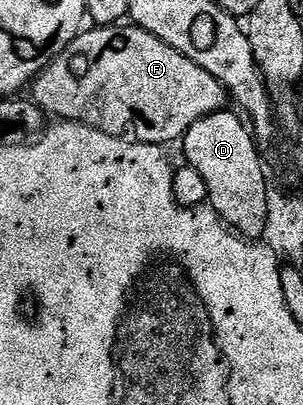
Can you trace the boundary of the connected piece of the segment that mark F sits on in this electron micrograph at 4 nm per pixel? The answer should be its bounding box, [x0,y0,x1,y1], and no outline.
[30,23,230,147]

